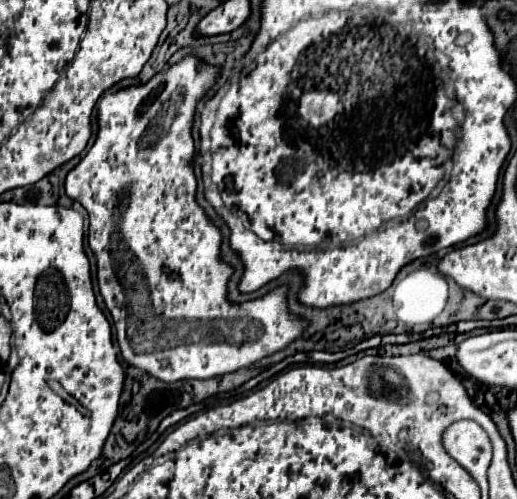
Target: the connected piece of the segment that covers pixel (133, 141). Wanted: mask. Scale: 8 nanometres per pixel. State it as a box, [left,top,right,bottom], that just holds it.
[65,55,309,383]

